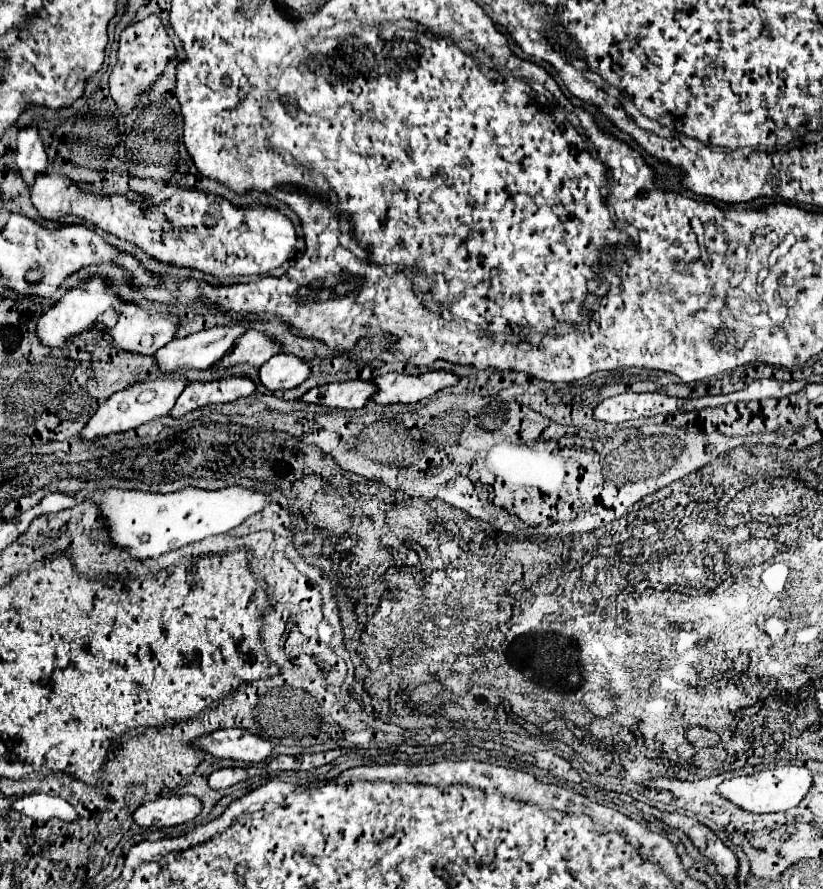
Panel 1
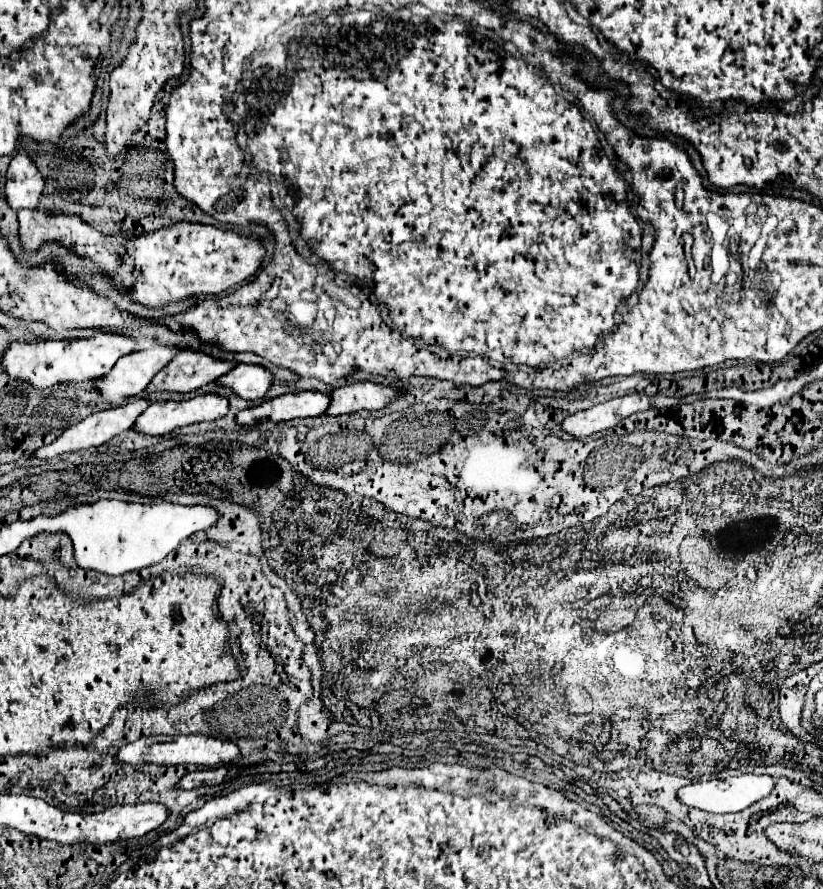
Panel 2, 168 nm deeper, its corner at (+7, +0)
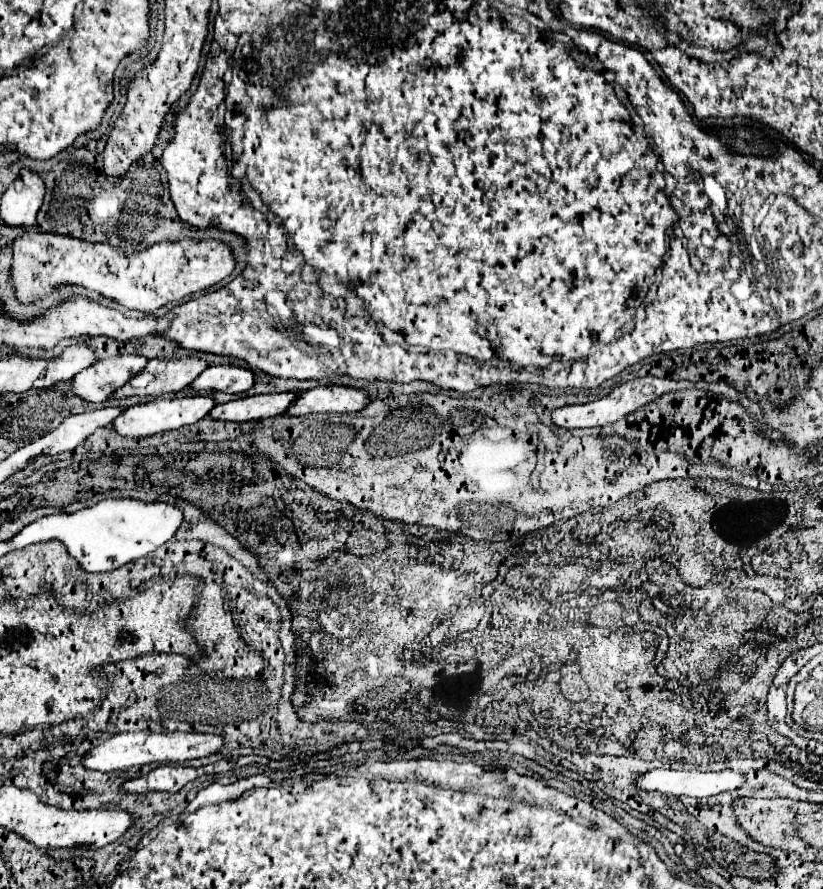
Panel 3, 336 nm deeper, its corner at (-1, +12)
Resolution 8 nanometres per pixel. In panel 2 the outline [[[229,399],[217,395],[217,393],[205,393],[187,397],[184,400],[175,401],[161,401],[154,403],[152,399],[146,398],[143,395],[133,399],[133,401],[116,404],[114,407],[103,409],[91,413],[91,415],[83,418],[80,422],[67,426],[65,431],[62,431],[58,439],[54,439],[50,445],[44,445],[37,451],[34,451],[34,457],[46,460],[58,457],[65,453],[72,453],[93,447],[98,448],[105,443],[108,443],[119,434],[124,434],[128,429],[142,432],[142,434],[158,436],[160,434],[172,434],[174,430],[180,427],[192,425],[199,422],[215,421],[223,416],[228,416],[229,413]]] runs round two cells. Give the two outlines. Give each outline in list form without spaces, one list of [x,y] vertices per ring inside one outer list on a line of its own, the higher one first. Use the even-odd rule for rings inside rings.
[[[205,393],[184,400],[151,402],[149,407],[138,415],[134,430],[152,436],[172,434],[183,426],[203,421],[212,422],[228,416],[229,403],[227,397],[217,393]]]
[[[140,395],[133,399],[133,401],[123,402],[122,404],[116,404],[114,407],[91,413],[91,415],[83,418],[80,422],[67,426],[65,431],[62,431],[61,436],[58,436],[58,439],[54,439],[53,443],[50,443],[50,445],[44,445],[40,449],[37,449],[37,451],[34,451],[33,455],[41,460],[51,460],[53,457],[55,458],[65,453],[76,452],[80,449],[98,448],[108,443],[119,434],[124,434],[128,429],[134,428],[134,423],[137,421],[138,415],[141,415],[141,413],[149,407],[151,402],[153,402],[152,399]]]

